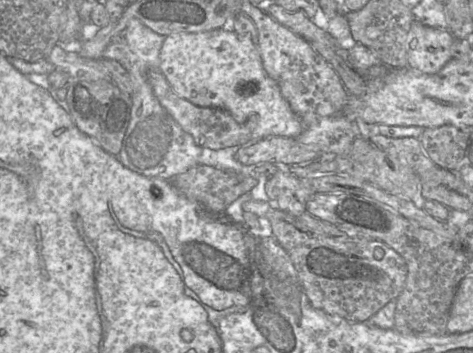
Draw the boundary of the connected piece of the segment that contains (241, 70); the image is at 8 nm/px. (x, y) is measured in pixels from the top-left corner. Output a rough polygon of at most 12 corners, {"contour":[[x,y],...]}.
{"contour":[[229,26],[171,33],[159,70],[181,98],[255,115],[252,141],[302,121]]}

